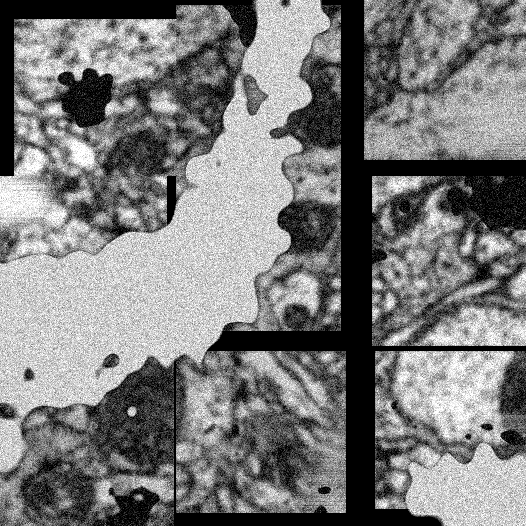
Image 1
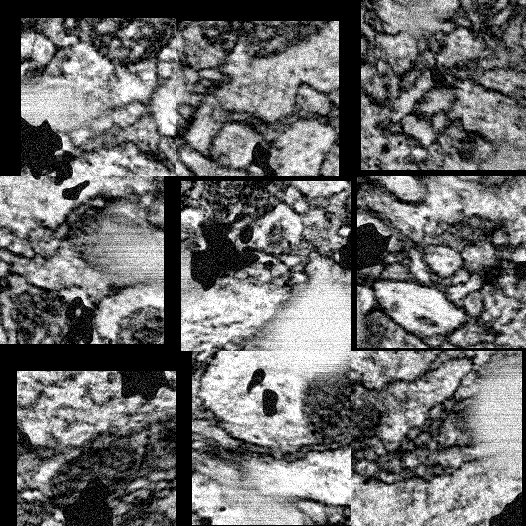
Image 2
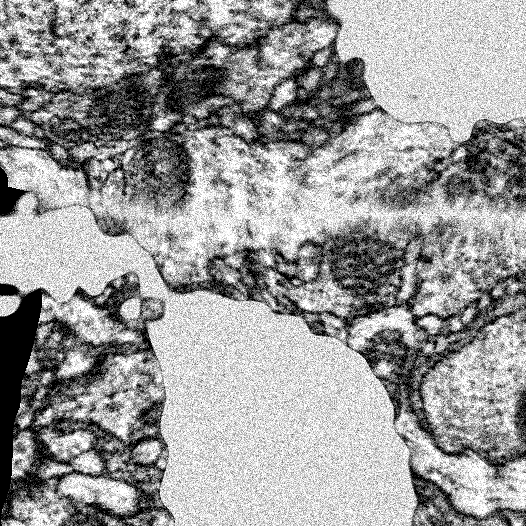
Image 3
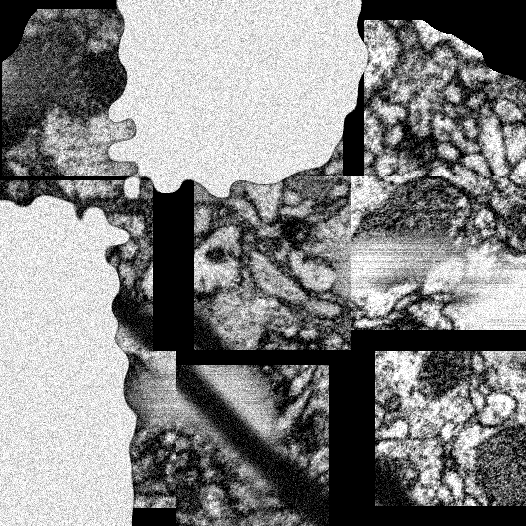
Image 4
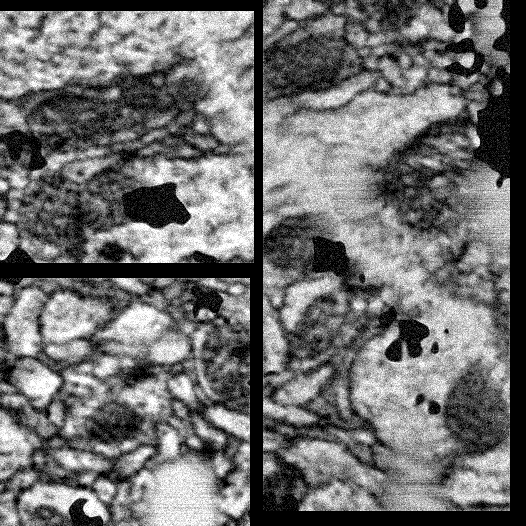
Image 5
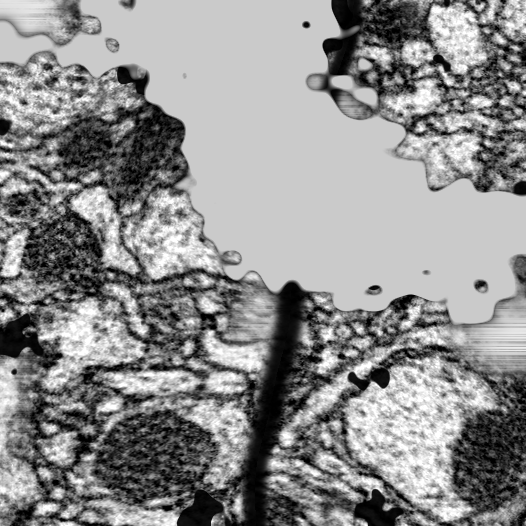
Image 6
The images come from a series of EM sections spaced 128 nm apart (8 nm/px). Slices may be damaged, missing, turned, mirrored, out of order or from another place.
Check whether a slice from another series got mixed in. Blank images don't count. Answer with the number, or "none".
none

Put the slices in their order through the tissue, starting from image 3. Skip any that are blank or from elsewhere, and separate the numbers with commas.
3, 2, 5, 6, 1, 4

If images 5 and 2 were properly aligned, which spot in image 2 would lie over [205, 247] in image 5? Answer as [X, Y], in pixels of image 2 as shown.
[4, 216]

